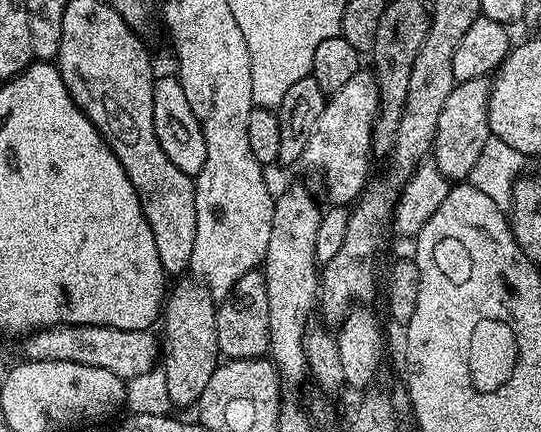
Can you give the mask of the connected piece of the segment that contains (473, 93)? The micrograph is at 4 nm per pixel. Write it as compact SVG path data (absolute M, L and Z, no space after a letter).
M489 78L458 82L453 87L451 96L443 103L443 112L439 112L437 135L433 141L431 162L450 180L468 179L479 152L490 138L488 122L488 102L491 89Z

